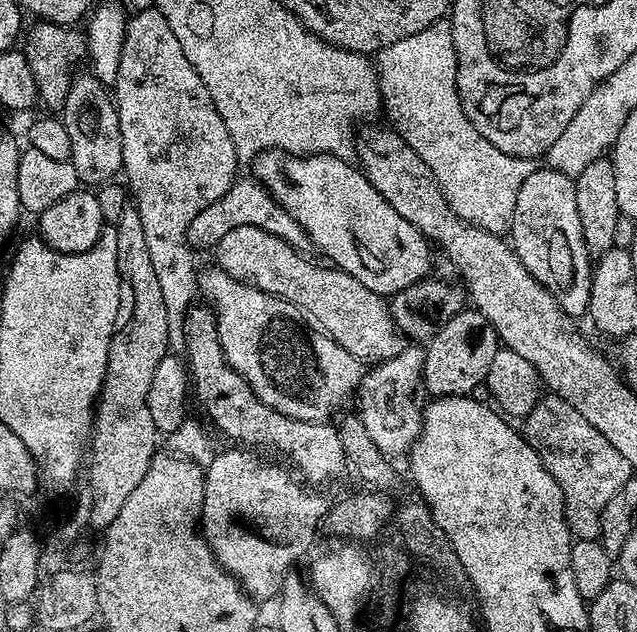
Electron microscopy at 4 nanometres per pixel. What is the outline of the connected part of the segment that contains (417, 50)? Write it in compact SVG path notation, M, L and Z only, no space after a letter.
M446 21L428 25L428 29L420 29L420 33L412 33L412 37L404 37L404 41L396 41L396 45L388 45L377 52L378 92L382 95L384 115L386 111L390 118L389 126L420 156L424 165L432 169L448 205L462 222L491 231L493 235L505 236L516 213L516 193L520 193L520 185L532 177L536 163L533 159L500 153L492 141L484 141L484 137L480 137L480 129L468 121L460 105L456 85L457 68L456 47L452 45L450 24Z

